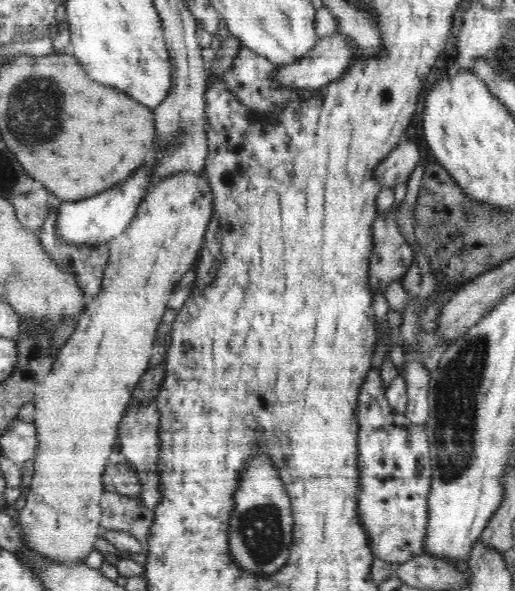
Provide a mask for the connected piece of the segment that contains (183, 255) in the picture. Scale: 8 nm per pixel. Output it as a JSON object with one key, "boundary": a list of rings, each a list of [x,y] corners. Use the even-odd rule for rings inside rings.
{"boundary":[[[177,172],[165,177],[159,181],[154,187],[147,190],[142,203],[138,206],[134,219],[129,227],[114,238],[106,245],[107,264],[103,269],[103,280],[101,280],[101,290],[93,302],[89,304],[89,308],[85,308],[85,312],[79,316],[77,328],[71,334],[71,338],[65,342],[59,354],[56,356],[55,364],[51,368],[51,372],[46,376],[45,380],[38,386],[33,403],[35,403],[35,420],[33,424],[36,427],[38,446],[36,447],[35,473],[32,477],[32,483],[25,500],[25,507],[19,510],[19,521],[21,524],[20,532],[24,536],[24,542],[33,552],[38,552],[41,556],[47,556],[49,561],[59,563],[61,565],[71,565],[74,563],[83,563],[90,552],[94,550],[95,541],[100,537],[100,518],[102,509],[100,506],[102,495],[105,492],[104,484],[101,481],[106,467],[109,465],[109,456],[114,452],[115,440],[118,436],[118,429],[121,420],[131,402],[132,392],[138,386],[141,377],[150,368],[149,358],[153,354],[152,348],[157,334],[157,327],[161,322],[164,312],[169,308],[168,300],[173,288],[175,288],[182,279],[183,274],[194,268],[194,262],[202,250],[202,242],[207,232],[207,226],[211,222],[214,211],[214,196],[205,172],[197,174],[195,172]]]}

